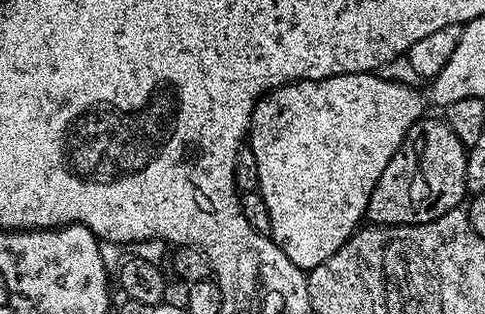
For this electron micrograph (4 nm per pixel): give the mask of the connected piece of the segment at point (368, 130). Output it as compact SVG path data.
M375 72L347 73L327 77L321 81L294 81L291 85L283 85L282 88L274 89L271 93L265 93L254 107L250 148L258 165L258 179L260 180L258 191L264 196L264 202L270 211L270 223L272 224L270 236L278 246L279 252L284 253L286 259L290 259L290 263L294 263L302 270L310 271L326 259L330 259L330 255L334 255L334 251L343 247L349 237L356 232L358 226L365 220L370 195L378 179L382 179L382 171L386 171L386 163L390 163L390 159L400 150L406 131L410 131L412 124L425 116L424 97L418 90L411 89L408 85L399 85L396 81L387 81L386 78L380 76L384 75L377 75Z

